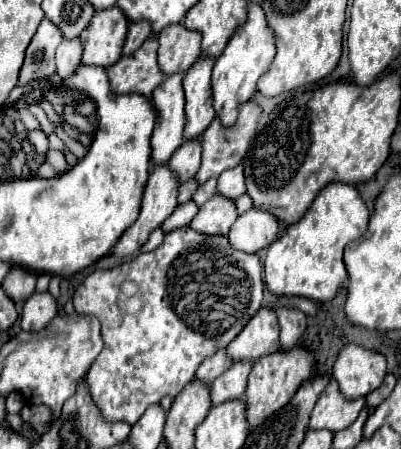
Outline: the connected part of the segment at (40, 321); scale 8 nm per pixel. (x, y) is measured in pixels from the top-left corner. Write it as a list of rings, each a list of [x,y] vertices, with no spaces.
[[[33,293],[21,311],[21,329],[23,331],[43,331],[47,323],[57,315],[57,299],[45,293]]]

